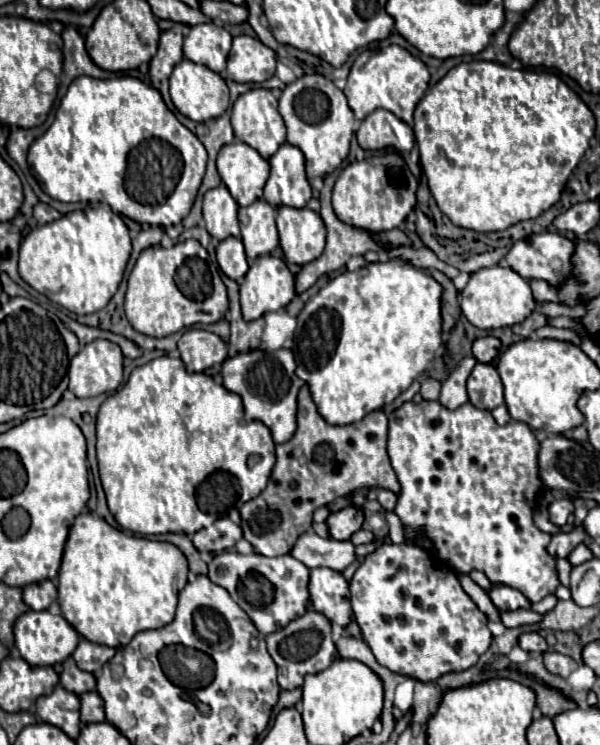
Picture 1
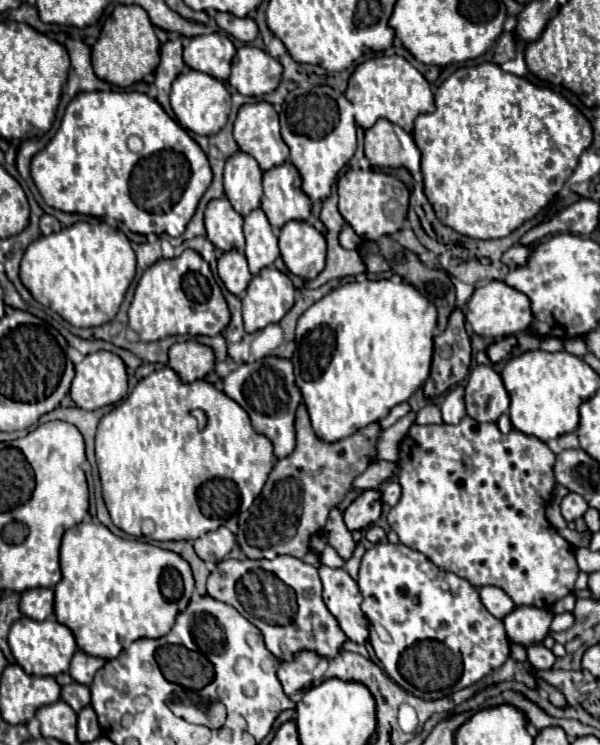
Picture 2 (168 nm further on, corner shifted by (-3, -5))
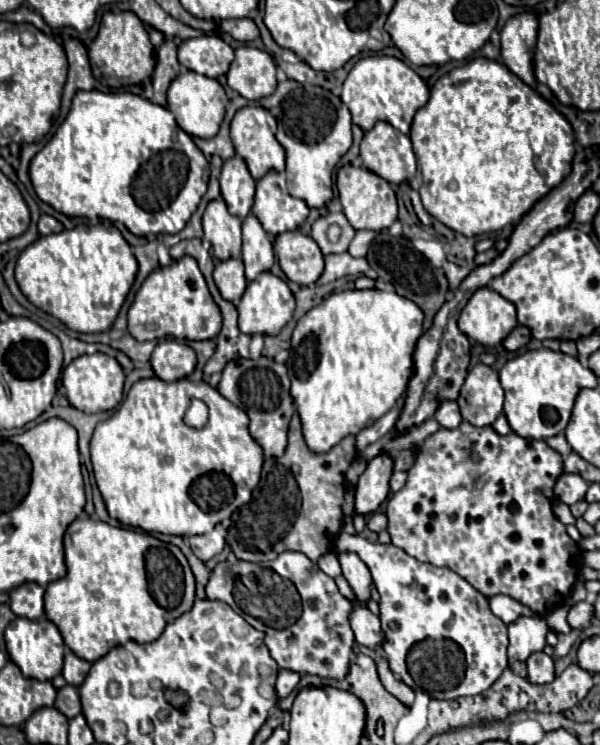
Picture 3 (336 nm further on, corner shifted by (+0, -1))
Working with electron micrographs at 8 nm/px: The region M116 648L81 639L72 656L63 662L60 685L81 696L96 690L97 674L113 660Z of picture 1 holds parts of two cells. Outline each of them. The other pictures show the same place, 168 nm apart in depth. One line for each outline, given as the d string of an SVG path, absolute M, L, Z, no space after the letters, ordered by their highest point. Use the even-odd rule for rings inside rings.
M81 639L74 650L72 657L78 668L88 673L98 674L108 661L113 660L116 648L108 645L99 645L92 641Z
M72 656L63 662L63 672L60 674L60 685L81 696L88 691L96 690L97 675L78 668Z

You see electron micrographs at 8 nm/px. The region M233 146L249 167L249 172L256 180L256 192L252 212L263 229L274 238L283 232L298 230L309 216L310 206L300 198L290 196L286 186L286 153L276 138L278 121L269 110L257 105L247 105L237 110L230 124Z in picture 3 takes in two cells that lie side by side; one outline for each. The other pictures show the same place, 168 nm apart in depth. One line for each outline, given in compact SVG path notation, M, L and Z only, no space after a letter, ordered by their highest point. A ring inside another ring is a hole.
M247 105L237 110L230 124L233 146L236 154L241 156L249 167L254 180L259 181L269 170L286 171L286 153L276 138L278 121L269 113L269 110L257 105Z
M269 170L256 181L252 212L270 237L300 229L309 216L309 209L304 200L290 196L284 173Z

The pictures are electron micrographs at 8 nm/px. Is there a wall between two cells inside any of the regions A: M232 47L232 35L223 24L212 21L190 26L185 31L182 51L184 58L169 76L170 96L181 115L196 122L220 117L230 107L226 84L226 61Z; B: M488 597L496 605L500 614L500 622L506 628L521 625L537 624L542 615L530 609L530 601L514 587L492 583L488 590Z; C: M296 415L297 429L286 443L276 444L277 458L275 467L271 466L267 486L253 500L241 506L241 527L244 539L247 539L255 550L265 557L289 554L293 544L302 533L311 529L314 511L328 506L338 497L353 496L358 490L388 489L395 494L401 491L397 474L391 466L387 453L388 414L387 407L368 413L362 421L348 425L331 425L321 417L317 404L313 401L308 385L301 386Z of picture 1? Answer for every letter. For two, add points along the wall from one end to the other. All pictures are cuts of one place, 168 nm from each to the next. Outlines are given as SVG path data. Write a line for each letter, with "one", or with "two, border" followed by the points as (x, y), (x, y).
A: two, border (184, 58), (204, 64), (222, 74)
B: two, border (529, 609), (520, 607), (505, 611), (498, 610)
C: one

